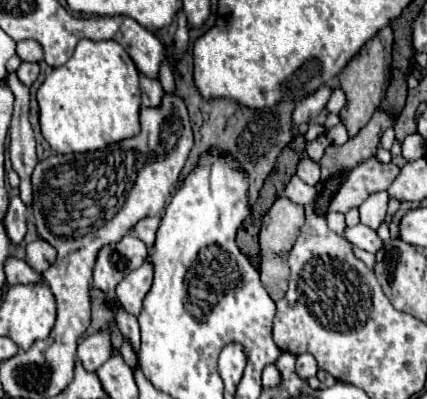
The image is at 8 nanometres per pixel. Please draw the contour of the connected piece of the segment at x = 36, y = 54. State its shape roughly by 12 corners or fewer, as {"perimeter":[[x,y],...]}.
{"perimeter":[[22,40],[16,52],[24,62],[40,62],[44,50],[36,40]]}

